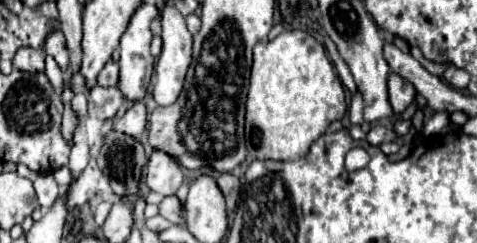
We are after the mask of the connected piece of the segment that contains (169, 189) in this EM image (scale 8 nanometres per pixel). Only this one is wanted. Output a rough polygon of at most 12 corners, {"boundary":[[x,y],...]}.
{"boundary":[[163,151],[147,163],[147,185],[161,195],[175,195],[183,167]]}

